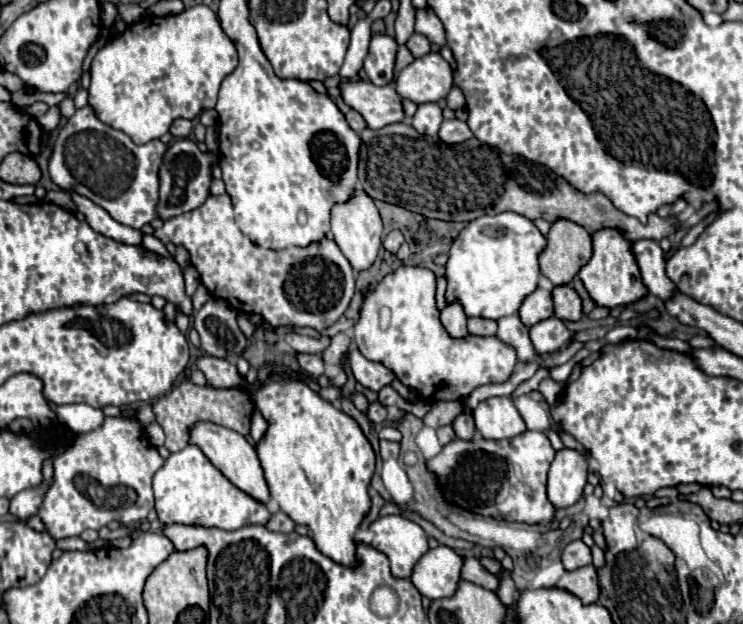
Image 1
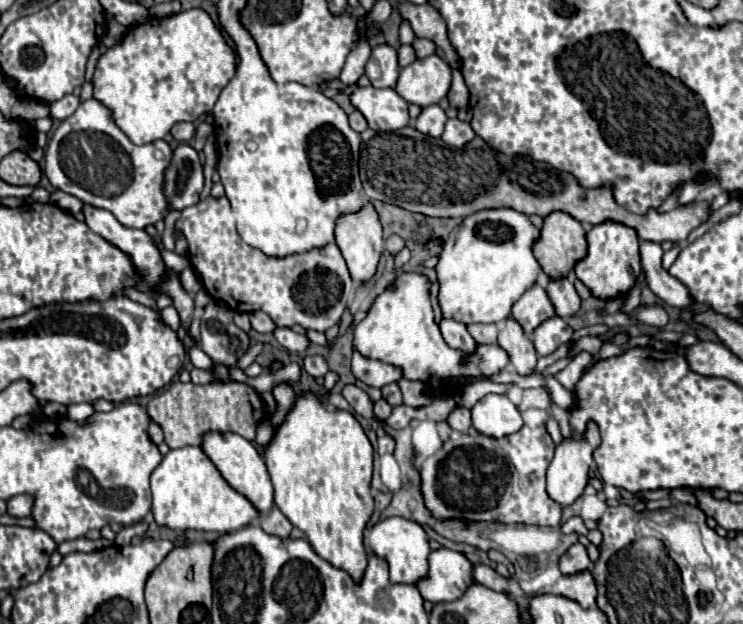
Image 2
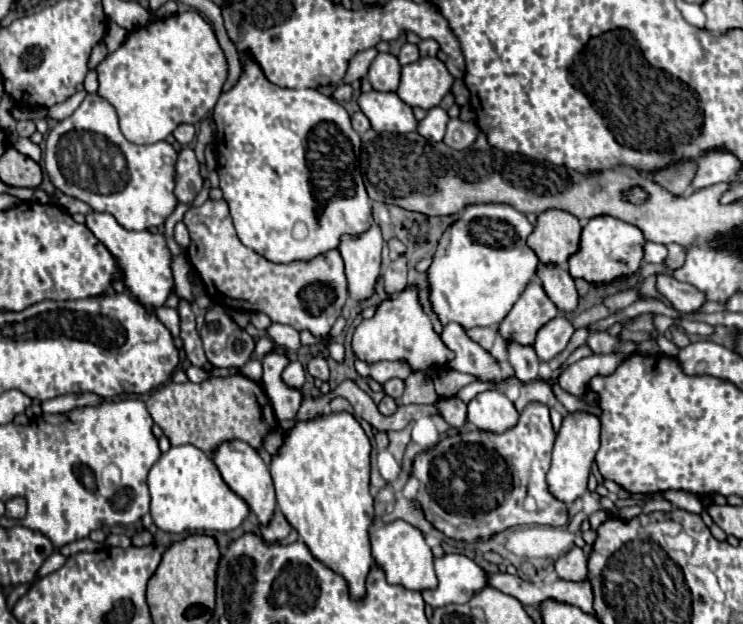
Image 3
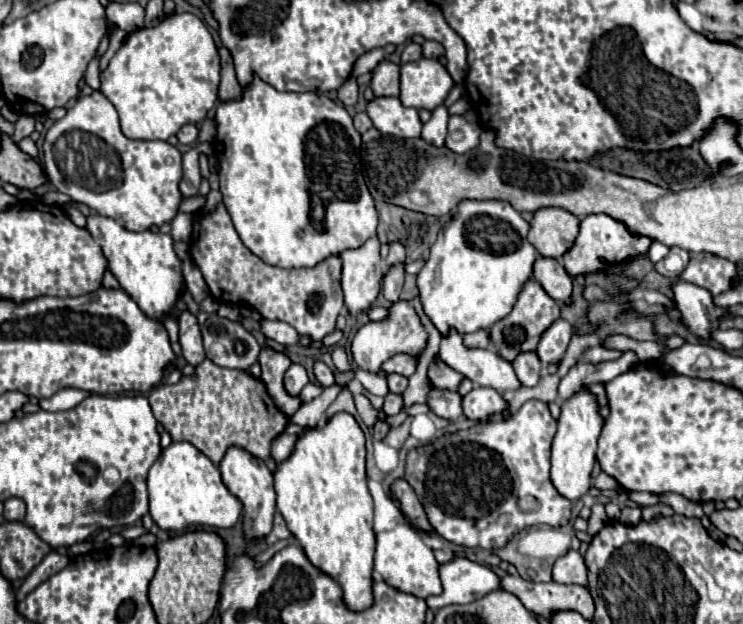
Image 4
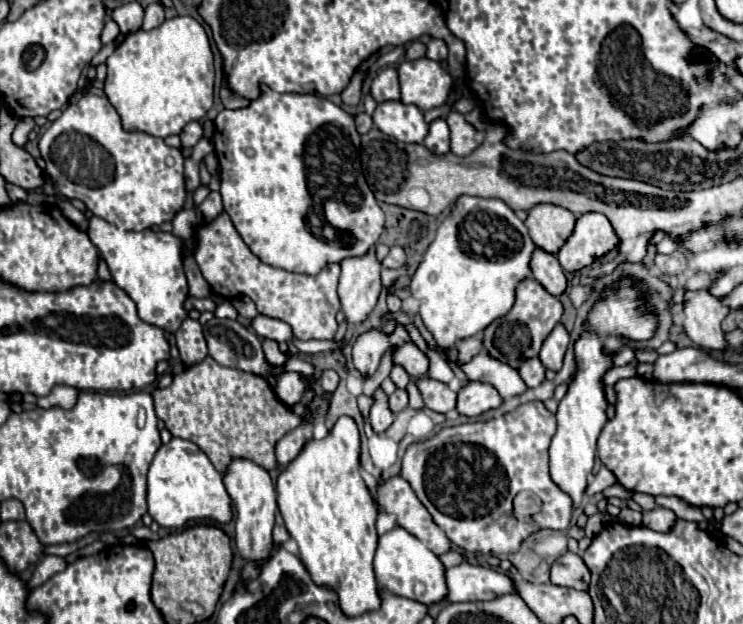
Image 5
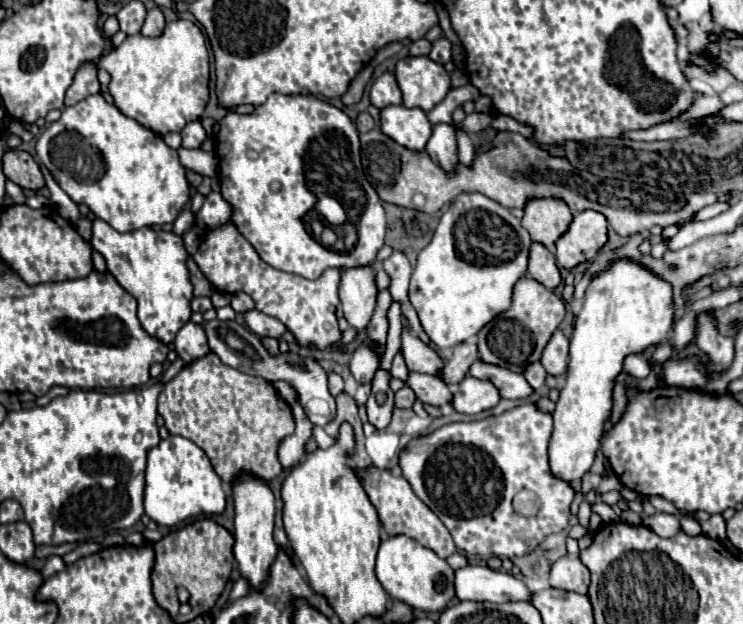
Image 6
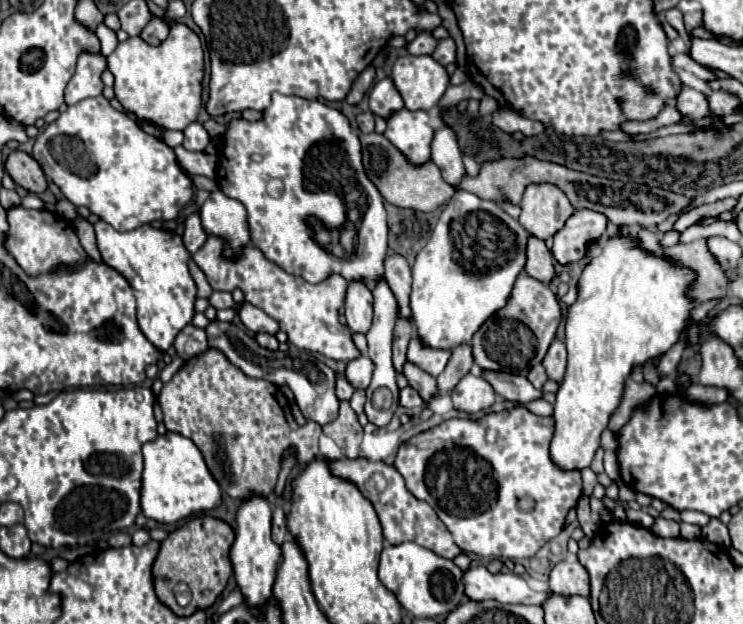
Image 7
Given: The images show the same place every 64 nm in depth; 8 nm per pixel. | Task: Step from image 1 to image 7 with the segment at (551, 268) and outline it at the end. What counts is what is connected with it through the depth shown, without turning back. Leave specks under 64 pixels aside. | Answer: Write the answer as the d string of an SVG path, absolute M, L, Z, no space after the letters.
M552 184L528 186L520 202L520 208L522 208L522 214L518 222L532 236L546 242L566 224L566 220L574 212L564 192Z

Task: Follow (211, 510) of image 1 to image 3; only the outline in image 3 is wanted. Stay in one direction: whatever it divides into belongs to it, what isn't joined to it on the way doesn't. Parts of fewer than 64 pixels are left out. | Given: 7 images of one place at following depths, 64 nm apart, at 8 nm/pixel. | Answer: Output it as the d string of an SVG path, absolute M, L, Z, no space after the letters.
M184 444L172 446L160 460L152 466L147 478L150 496L150 514L154 524L166 532L186 532L186 530L214 530L228 532L238 528L248 516L248 504L228 488L222 480L212 458L200 448Z

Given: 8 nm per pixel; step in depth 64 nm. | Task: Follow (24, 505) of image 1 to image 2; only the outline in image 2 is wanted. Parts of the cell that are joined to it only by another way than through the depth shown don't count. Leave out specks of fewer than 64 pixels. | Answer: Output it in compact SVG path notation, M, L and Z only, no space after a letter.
M18 494L8 500L8 514L16 518L24 518L32 514L32 496L28 494Z

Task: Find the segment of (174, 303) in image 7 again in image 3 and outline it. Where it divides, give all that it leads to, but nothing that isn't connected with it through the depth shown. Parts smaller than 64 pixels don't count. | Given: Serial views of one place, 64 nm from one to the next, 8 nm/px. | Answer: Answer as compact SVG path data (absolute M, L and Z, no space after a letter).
M88 212L86 214L86 226L92 230L92 234L114 254L118 266L124 272L124 284L130 288L130 292L148 308L154 310L156 306L162 306L168 298L168 294L174 290L174 278L170 270L170 250L166 248L162 234L150 234L148 230L134 232L126 230L116 222L116 218L108 212Z

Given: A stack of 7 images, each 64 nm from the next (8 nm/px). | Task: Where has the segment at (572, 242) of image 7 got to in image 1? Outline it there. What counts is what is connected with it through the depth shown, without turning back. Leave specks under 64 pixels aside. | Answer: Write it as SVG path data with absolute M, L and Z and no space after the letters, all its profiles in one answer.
M598 230L592 234L592 242L594 242L594 254L590 258L590 262L580 270L578 278L582 280L582 284L586 286L590 298L604 308L626 308L630 304L636 304L640 298L644 298L648 294L648 288L644 288L644 282L640 278L640 270L638 264L634 260L634 254L630 252L630 242L622 238L622 234L618 230Z

